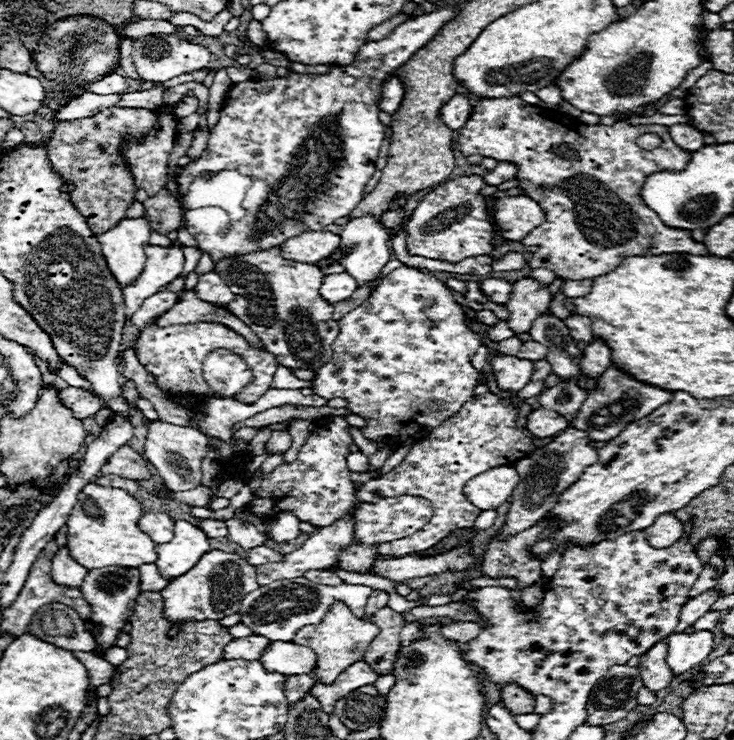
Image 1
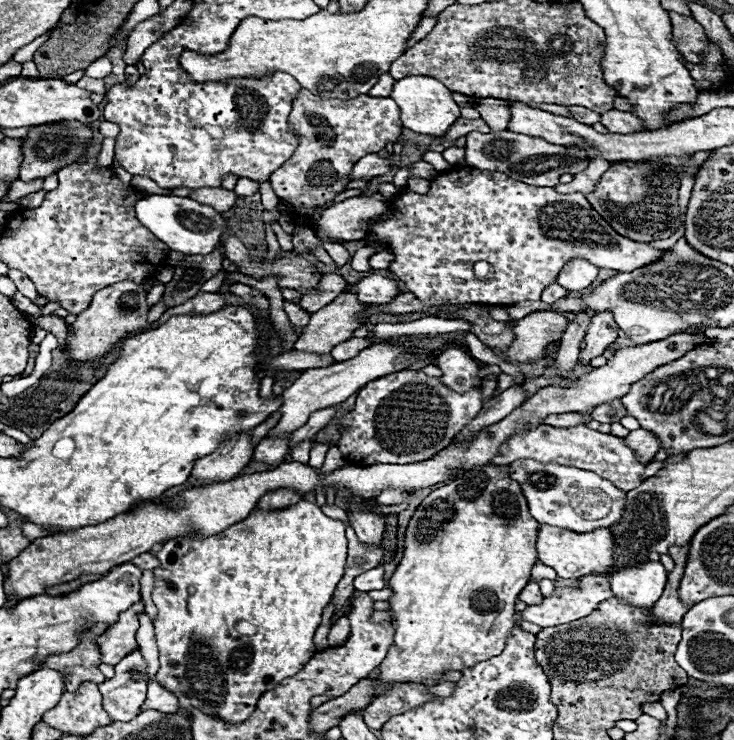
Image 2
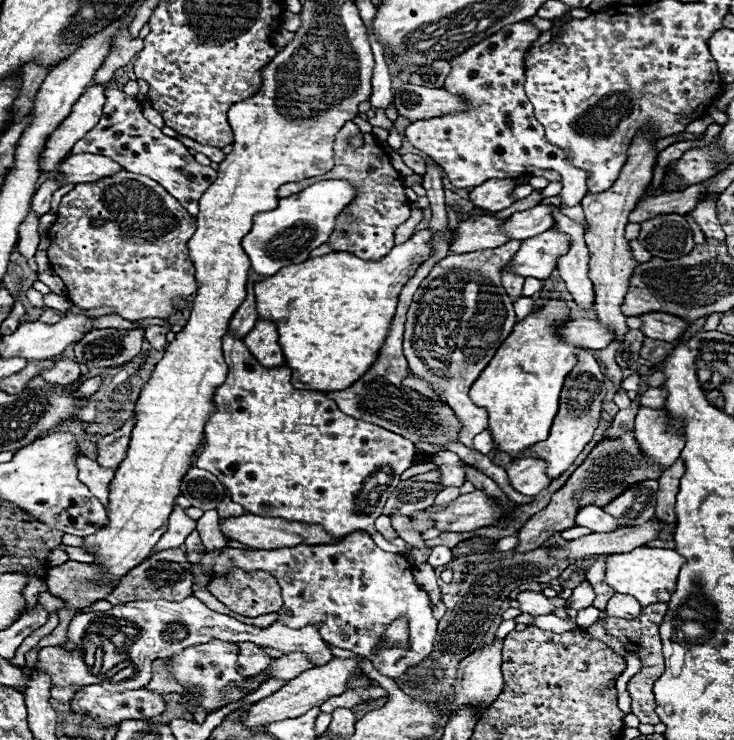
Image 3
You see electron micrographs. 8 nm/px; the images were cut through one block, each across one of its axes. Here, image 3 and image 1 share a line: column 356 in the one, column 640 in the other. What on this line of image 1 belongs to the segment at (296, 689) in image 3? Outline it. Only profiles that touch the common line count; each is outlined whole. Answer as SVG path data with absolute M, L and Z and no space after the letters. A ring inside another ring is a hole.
M656 642L656 646L652 646L642 658L640 658L640 676L642 682L648 690L658 692L670 686L674 672L670 670L668 662L666 662L666 654L668 654L668 644L666 642Z

